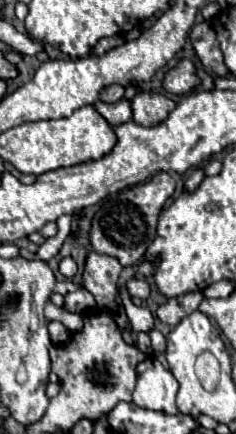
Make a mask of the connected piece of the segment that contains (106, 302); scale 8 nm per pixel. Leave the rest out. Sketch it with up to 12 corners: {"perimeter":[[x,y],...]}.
{"perimeter":[[89,252],[83,286],[99,310],[115,312],[117,258]]}

